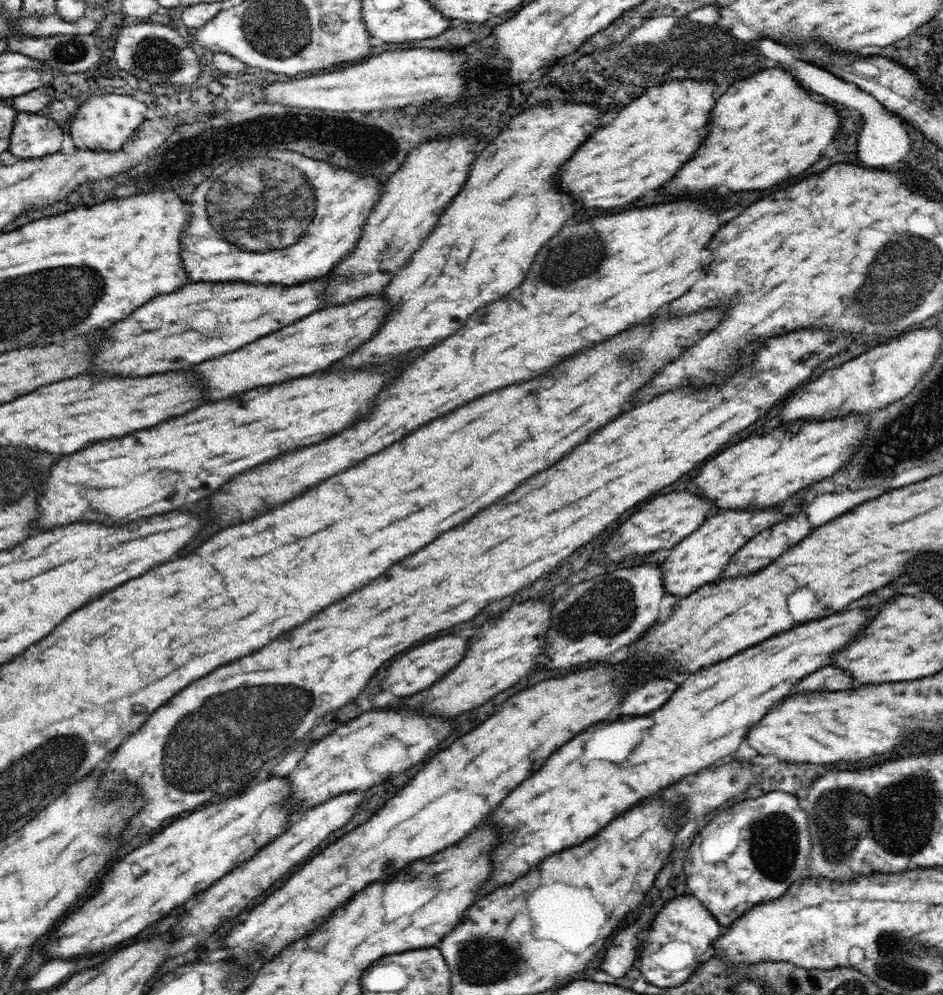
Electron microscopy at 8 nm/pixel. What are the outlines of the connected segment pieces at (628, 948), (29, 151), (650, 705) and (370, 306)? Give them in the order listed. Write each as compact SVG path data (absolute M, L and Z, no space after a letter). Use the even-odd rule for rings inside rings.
M634 922L632 926L628 926L626 930L622 930L614 936L614 940L602 960L602 970L606 974L610 974L612 978L622 978L632 968L638 946L640 946L640 938L638 938L640 932L642 932L640 924Z
M17 112L14 126L12 126L12 140L10 140L10 152L18 158L40 158L46 154L54 154L60 150L62 144L62 130L52 118L40 116L40 112Z
M650 680L624 698L622 714L650 714L664 706L676 688L678 684L672 680Z
M382 294L364 296L344 306L332 306L332 308L320 310L232 354L224 354L220 358L194 366L194 372L204 384L206 398L220 400L232 394L252 390L256 386L280 384L284 380L292 380L298 376L308 376L312 372L326 370L328 366L338 362L338 358L352 354L358 346L362 346L380 330L380 326L386 320L386 312L390 308L386 300L374 300L374 298L382 298Z

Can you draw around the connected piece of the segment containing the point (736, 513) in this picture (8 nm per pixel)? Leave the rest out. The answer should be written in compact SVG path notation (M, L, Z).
M760 508L760 510L728 510L726 514L716 514L708 518L698 530L688 534L670 549L670 556L664 564L659 564L662 569L664 589L670 594L688 596L694 590L702 588L704 584L723 576L727 562L756 534L778 524L784 520L784 514L776 508Z

